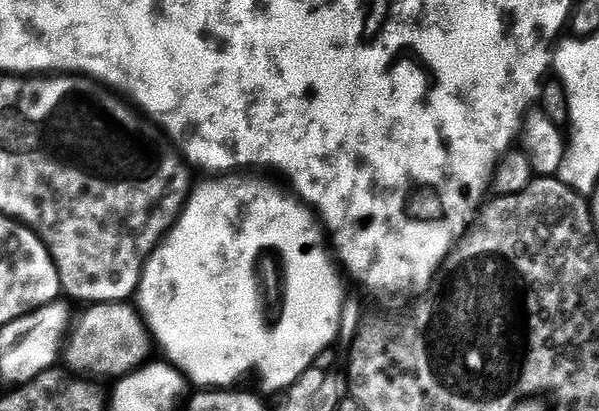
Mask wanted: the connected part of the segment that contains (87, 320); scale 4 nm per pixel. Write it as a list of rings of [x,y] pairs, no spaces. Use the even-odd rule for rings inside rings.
[[[96,302],[86,306],[78,318],[72,320],[66,339],[62,344],[61,361],[64,368],[72,375],[87,379],[105,377],[110,381],[120,379],[143,365],[149,358],[151,338],[145,328],[138,310],[128,302]]]

